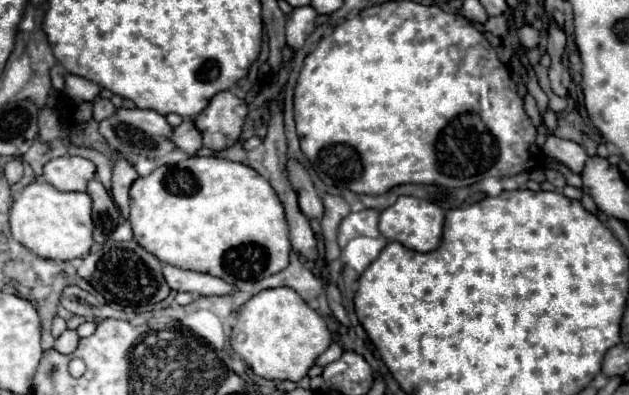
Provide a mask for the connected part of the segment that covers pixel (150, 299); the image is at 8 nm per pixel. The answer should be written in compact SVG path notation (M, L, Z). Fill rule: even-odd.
M134 239L122 243L106 243L100 253L90 253L78 267L78 275L86 279L108 303L124 305L152 305L168 297L170 287L162 275L160 261L142 249ZM110 267L110 269L108 269Z

